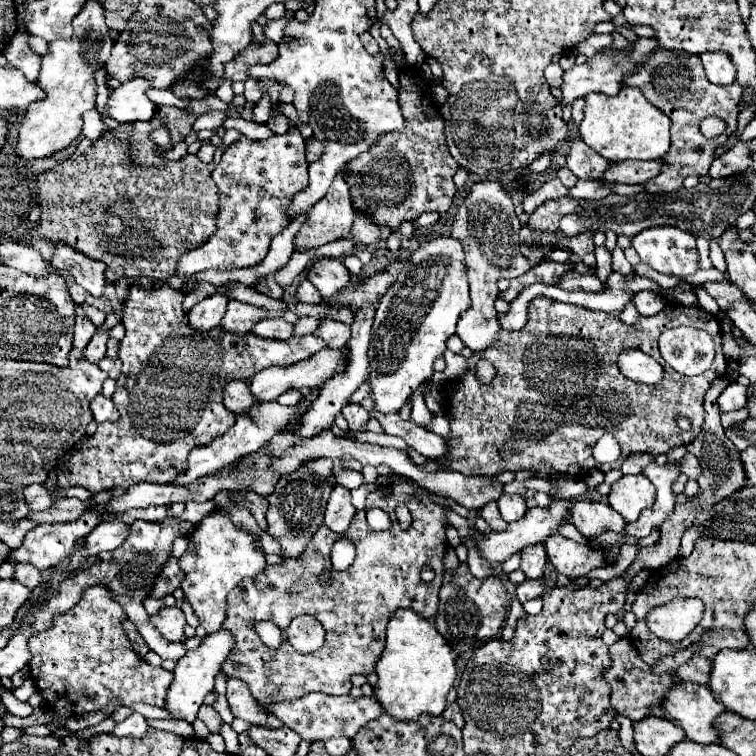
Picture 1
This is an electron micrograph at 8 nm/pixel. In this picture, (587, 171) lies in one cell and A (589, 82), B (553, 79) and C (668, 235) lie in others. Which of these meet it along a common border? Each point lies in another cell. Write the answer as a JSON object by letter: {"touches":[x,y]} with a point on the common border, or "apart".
{"A":"apart","B":"apart","C":"apart"}

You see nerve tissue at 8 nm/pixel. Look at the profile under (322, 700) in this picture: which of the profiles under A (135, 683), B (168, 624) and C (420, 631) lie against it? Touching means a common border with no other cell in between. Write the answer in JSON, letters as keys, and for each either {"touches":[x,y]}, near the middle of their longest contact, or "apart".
{"A":"apart","B":"apart","C":{"touches":[379,703]}}

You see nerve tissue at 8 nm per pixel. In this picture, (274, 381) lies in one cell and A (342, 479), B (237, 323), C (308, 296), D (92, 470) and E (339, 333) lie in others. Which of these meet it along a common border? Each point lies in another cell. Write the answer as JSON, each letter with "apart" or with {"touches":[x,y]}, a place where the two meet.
{"A":"apart","B":"apart","C":"apart","D":{"touches":[286,365]},"E":{"touches":[335,348]}}

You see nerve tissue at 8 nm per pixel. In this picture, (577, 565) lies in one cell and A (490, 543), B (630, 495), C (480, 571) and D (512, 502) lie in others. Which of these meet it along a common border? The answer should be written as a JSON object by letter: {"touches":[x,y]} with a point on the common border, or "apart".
{"A":{"touches":[550,535]},"B":"apart","C":"apart","D":"apart"}

